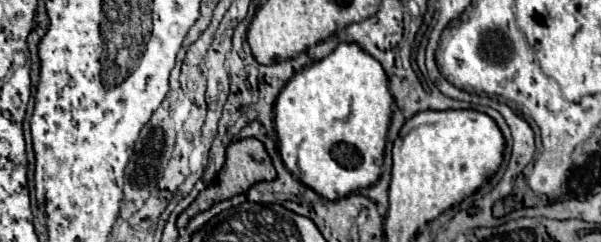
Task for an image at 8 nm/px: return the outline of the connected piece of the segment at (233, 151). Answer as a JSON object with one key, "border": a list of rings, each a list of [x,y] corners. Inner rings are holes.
{"border":[[[240,139],[240,141],[232,143],[226,149],[226,163],[224,163],[224,167],[218,171],[216,181],[210,183],[206,187],[206,191],[202,191],[202,195],[198,197],[196,203],[192,203],[192,209],[196,209],[194,213],[198,213],[198,211],[208,209],[210,205],[214,205],[218,201],[224,201],[224,199],[230,199],[234,195],[240,195],[240,193],[248,191],[258,181],[272,181],[274,177],[276,177],[276,171],[274,171],[274,165],[272,165],[264,145],[258,139]],[[200,201],[204,201],[202,203],[204,207],[200,207]]]}

